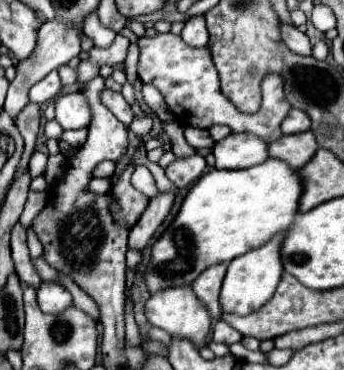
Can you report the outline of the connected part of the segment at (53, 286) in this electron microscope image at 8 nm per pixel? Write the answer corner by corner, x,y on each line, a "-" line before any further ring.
42,282
38,288
38,306
46,314
60,314
72,304
72,294
58,282

